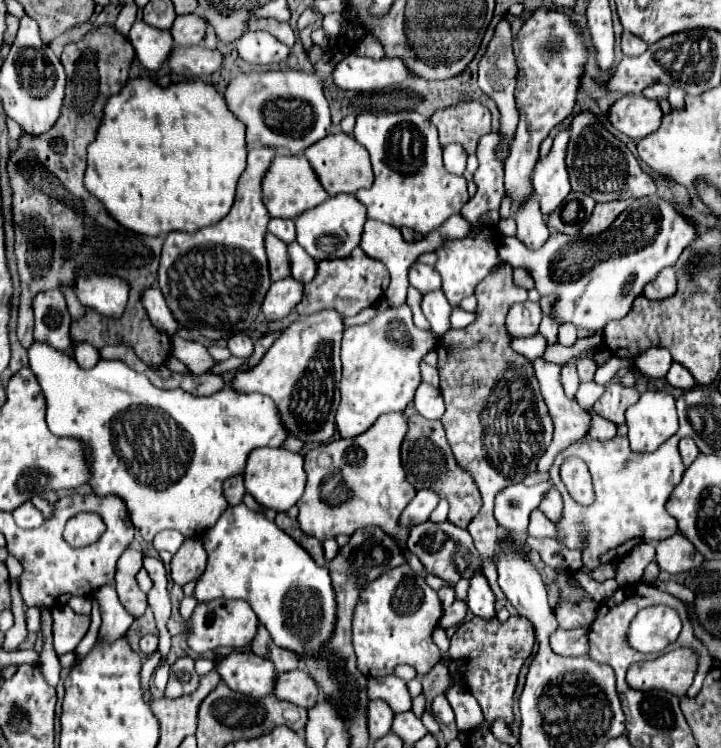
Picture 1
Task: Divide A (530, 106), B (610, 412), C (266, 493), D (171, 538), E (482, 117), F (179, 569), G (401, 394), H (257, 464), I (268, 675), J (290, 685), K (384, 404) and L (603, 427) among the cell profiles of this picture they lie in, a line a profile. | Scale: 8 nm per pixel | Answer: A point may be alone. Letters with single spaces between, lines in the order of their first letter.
A
B
C H
D
E
F
G K
I
J
L

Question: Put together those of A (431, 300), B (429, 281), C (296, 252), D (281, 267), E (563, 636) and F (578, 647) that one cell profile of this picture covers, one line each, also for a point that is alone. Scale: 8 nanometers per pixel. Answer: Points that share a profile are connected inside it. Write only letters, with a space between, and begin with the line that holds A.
A
B
C
D
E F

